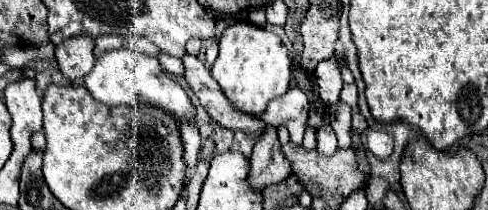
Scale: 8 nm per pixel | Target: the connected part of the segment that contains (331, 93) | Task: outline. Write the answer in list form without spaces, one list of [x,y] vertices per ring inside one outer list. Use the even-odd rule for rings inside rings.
[[[335,51],[333,57],[323,59],[317,65],[317,85],[321,99],[329,105],[339,101],[339,91],[343,89],[343,79],[341,79],[341,65],[345,65],[345,55]]]

